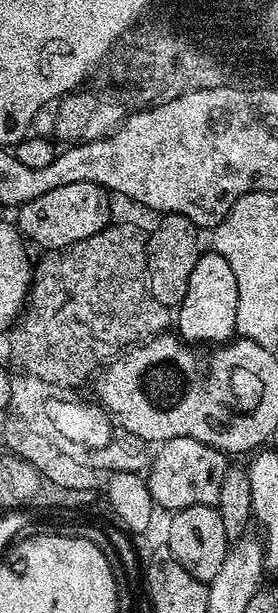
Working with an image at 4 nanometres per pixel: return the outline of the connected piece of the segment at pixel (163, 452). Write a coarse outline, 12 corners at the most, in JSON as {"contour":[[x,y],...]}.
{"contour":[[198,439],[151,454],[146,480],[167,511],[216,506],[230,467]]}

